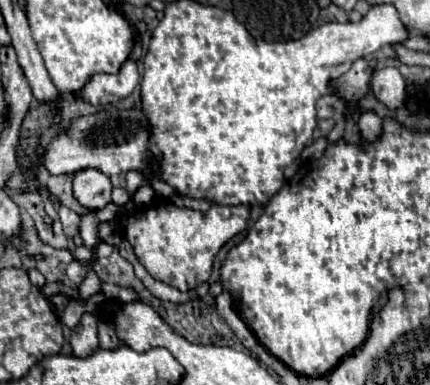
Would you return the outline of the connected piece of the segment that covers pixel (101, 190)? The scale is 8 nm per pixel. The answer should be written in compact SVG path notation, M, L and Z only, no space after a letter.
M82 169L72 179L72 191L80 205L88 209L104 209L110 203L112 183L98 169Z

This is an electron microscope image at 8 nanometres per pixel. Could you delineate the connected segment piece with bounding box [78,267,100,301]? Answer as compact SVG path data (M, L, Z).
M88 267L88 277L82 281L82 285L78 287L78 291L80 291L80 299L82 301L86 301L90 295L94 295L94 293L100 291L100 279L96 277L96 273L90 267Z

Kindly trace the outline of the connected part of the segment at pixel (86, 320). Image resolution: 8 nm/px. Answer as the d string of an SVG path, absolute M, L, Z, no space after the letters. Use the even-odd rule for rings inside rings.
M84 313L80 323L74 327L72 331L72 349L76 357L86 357L90 355L94 349L98 349L100 341L98 341L98 331L96 331L96 319L90 313Z

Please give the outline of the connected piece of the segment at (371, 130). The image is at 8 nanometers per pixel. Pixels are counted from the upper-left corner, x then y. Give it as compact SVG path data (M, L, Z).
M362 113L358 119L358 131L360 137L366 143L374 143L378 141L378 137L382 135L382 127L380 127L380 117L374 113Z

